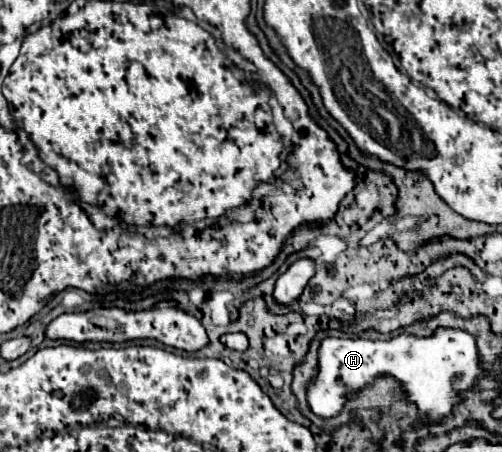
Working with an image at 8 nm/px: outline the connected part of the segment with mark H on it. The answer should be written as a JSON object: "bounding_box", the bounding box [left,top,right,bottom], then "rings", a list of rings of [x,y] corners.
{"bounding_box":[306,327,486,425],"rings":[[[438,327],[430,337],[416,337],[416,335],[410,335],[410,333],[402,333],[398,337],[380,339],[380,341],[326,337],[326,339],[320,341],[320,347],[318,347],[316,369],[318,369],[318,373],[306,389],[306,399],[308,399],[312,413],[322,417],[322,419],[330,419],[330,417],[340,415],[340,411],[342,411],[342,407],[348,399],[352,399],[364,387],[370,387],[376,381],[376,377],[390,375],[400,383],[402,391],[406,393],[406,401],[414,403],[416,409],[418,409],[418,415],[422,419],[426,419],[430,425],[436,425],[438,421],[450,417],[452,409],[460,403],[462,393],[474,389],[478,379],[486,375],[486,371],[480,365],[476,337],[468,331],[452,329],[452,327]]]}

